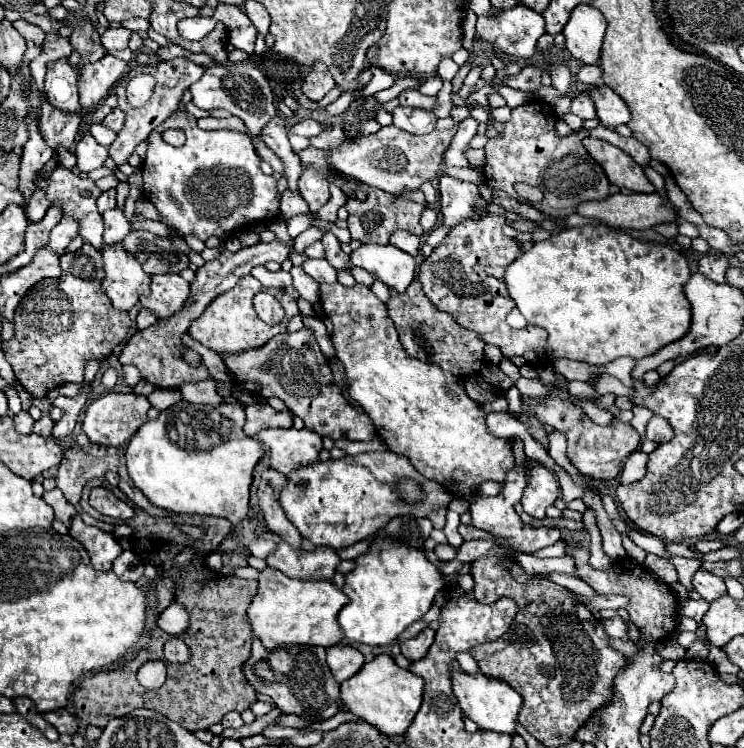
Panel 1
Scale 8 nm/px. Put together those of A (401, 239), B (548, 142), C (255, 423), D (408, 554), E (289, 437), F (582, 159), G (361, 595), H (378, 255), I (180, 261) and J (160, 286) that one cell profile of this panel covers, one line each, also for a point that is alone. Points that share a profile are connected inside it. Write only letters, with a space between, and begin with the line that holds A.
A
B F
C
D G
E
H
I
J

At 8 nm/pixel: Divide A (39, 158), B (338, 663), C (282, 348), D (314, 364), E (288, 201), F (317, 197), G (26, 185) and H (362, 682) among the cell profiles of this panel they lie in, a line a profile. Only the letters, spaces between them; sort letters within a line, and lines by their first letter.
A G
B
C D
E
F
H

